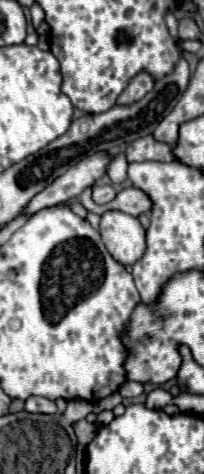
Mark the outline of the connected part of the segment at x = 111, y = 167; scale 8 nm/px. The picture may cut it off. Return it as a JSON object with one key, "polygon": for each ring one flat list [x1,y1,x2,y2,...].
{"polygon":[[123,153,115,155,115,157,109,161,109,165,107,165,107,175,111,177,113,183,125,181,125,177,127,177,127,165,129,165,129,163,127,163,127,159,125,159]]}

